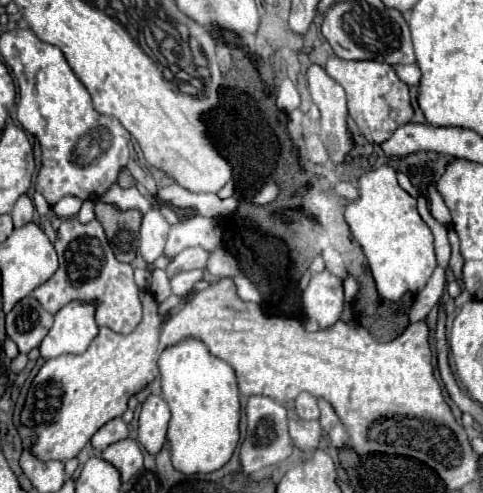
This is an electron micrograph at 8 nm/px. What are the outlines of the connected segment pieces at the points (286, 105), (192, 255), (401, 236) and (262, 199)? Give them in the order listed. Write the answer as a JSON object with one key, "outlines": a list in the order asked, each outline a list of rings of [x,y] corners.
{"outlines":[[[[283,79],[277,89],[277,107],[285,113],[299,107],[299,91],[291,79]]],[[[189,247],[185,251],[181,251],[167,267],[167,275],[171,277],[173,273],[179,271],[189,271],[189,269],[203,269],[207,265],[209,259],[209,251],[205,251],[203,247]]],[[[389,165],[365,173],[359,179],[359,189],[361,197],[347,205],[345,219],[365,251],[379,295],[397,301],[407,291],[421,291],[437,265],[437,257],[433,251],[433,233],[417,213],[417,199],[401,189],[397,173]]],[[[269,181],[269,183],[265,183],[265,185],[255,193],[253,203],[257,203],[257,205],[267,205],[267,203],[271,203],[277,195],[279,195],[279,185],[277,185],[275,181]]]]}

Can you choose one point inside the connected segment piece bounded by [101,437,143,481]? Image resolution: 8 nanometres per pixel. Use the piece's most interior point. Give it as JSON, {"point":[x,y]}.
{"point":[125,454]}

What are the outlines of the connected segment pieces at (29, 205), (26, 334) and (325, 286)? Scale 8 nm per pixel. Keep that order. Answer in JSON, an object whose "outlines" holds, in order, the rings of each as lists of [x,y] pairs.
{"outlines":[[[[21,195],[11,211],[11,217],[13,217],[13,223],[15,227],[21,227],[25,223],[29,223],[33,219],[33,213],[35,213],[35,205],[33,201],[27,197],[27,195]]],[[[35,297],[21,299],[7,315],[5,329],[7,337],[15,341],[19,353],[29,353],[33,347],[39,347],[43,337],[49,333],[53,315],[41,307]]],[[[327,269],[313,275],[307,289],[303,291],[303,309],[307,317],[317,319],[321,329],[331,327],[337,319],[343,319],[343,313],[349,311],[348,322],[353,317],[351,307],[343,309],[343,283],[339,277]]]]}

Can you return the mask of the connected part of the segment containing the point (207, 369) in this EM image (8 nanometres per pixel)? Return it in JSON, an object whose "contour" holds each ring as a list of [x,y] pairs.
{"contour":[[[185,339],[167,347],[159,357],[163,399],[171,407],[167,441],[173,467],[183,475],[213,473],[227,465],[239,443],[241,403],[235,371],[213,357],[199,339]]]}

